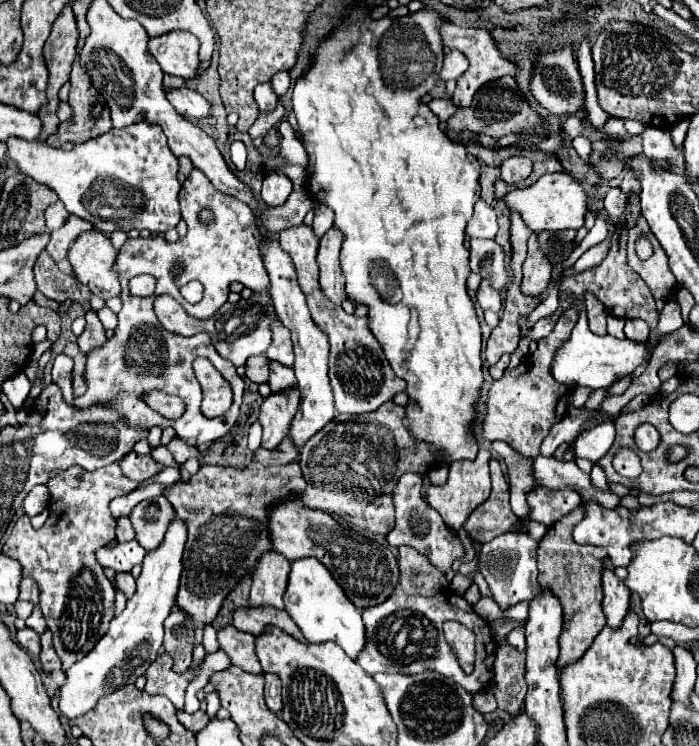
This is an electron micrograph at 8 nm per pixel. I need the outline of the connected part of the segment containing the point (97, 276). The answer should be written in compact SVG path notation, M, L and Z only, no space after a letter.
M90 229L74 239L68 251L68 261L78 283L86 285L96 297L110 299L120 295L120 283L112 271L116 255L118 251L106 235L98 229Z

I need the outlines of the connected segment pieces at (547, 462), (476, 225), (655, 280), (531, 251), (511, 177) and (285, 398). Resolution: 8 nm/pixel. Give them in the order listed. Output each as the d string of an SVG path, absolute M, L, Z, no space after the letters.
M534 457L532 459L532 477L538 485L548 489L574 489L582 495L582 499L598 499L606 503L606 507L616 507L620 497L614 493L596 491L590 485L590 477L582 473L576 461L560 461L556 457Z
M478 201L474 205L474 215L466 225L466 237L484 237L484 239L494 239L498 231L498 223L496 223L496 211L486 205L484 201Z
M640 215L636 225L626 229L628 235L627 243L627 260L628 264L636 271L652 291L654 299L668 299L676 287L676 279L674 273L668 267L668 255L666 251L660 247L660 243L656 241L656 237L652 237L652 245L656 249L656 253L649 259L642 261L636 255L634 241L638 237L638 233L650 233L650 227L646 223L646 219Z
M532 235L528 241L528 257L522 265L522 271L524 271L524 277L522 277L520 289L524 295L540 295L548 287L552 265L542 255L542 251L536 243L536 235Z
M510 157L500 167L500 175L506 183L518 183L526 179L530 171L532 171L532 161L528 157Z
M290 387L290 389L286 389L286 391L270 393L270 395L264 399L264 403L260 405L260 425L262 425L262 429L264 429L264 433L262 433L262 447L266 447L266 449L278 447L278 443L286 437L290 419L292 419L294 413L298 411L298 405L300 405L300 389L298 389L298 387Z

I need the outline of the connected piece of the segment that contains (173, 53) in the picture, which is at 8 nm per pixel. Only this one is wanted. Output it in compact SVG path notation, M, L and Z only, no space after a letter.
M170 31L148 41L148 49L160 63L162 71L184 79L196 77L196 69L200 65L198 47L198 39L186 31Z

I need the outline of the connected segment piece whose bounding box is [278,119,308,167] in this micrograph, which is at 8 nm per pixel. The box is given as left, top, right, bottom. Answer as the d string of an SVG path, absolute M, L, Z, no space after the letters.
M284 119L282 123L280 123L280 135L282 135L282 145L280 145L280 155L284 157L284 159L288 159L290 163L298 163L298 165L302 165L302 167L306 167L306 161L308 161L308 155L306 155L306 151L304 151L304 147L302 147L302 143L296 139L296 135L294 135L294 131L292 131L292 125Z

